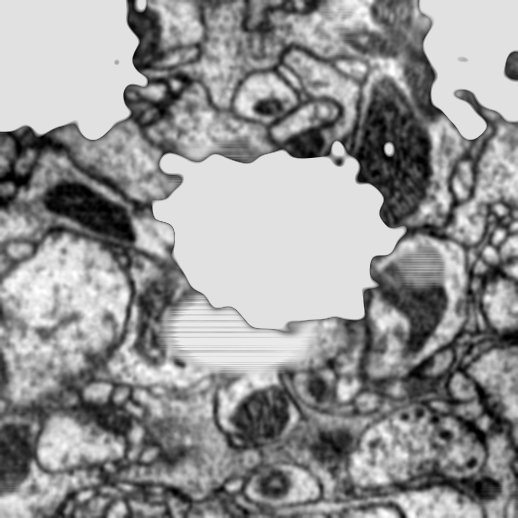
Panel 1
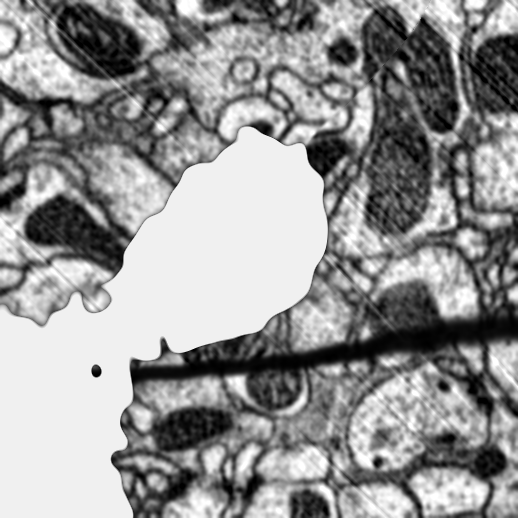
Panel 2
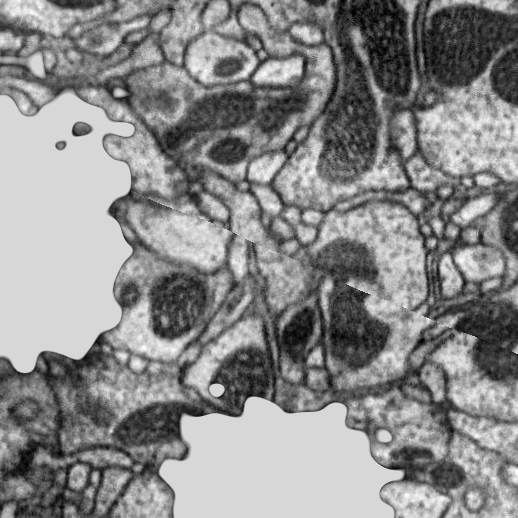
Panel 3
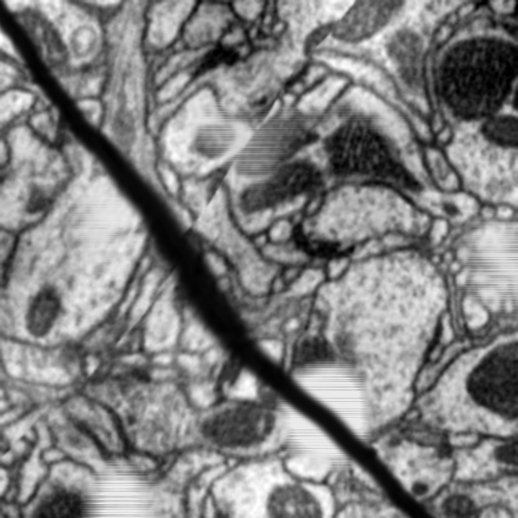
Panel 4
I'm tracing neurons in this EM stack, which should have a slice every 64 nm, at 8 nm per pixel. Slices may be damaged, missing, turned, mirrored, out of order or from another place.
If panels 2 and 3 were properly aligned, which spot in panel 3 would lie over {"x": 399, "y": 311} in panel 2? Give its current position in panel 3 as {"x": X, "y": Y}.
{"x": 343, "y": 259}

